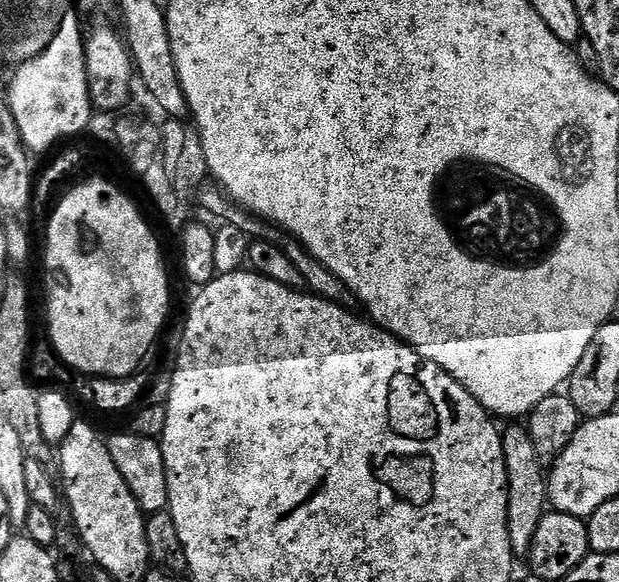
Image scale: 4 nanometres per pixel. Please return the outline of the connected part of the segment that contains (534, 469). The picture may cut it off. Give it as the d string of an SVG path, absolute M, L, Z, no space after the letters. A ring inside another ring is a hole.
M512 427L503 432L503 461L507 475L507 535L513 554L527 556L534 532L537 531L547 506L547 480L541 462L534 451L527 428Z

